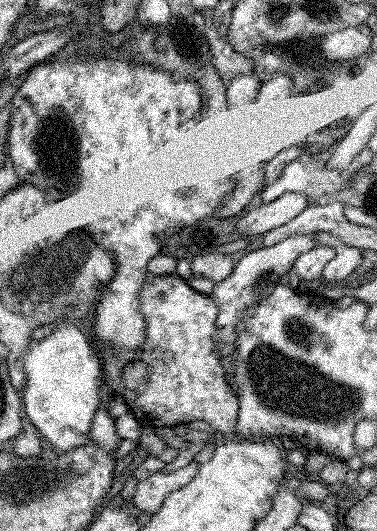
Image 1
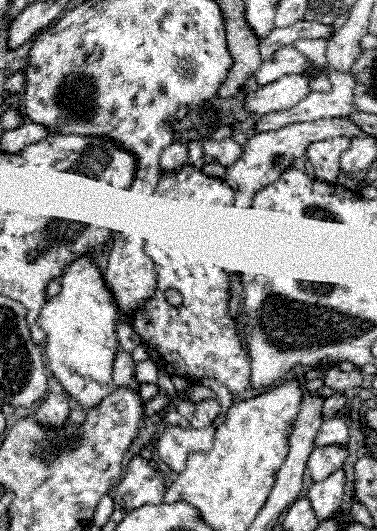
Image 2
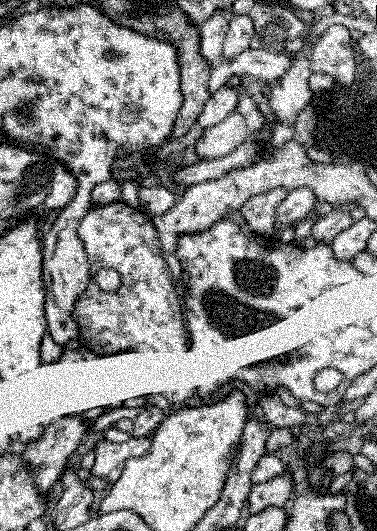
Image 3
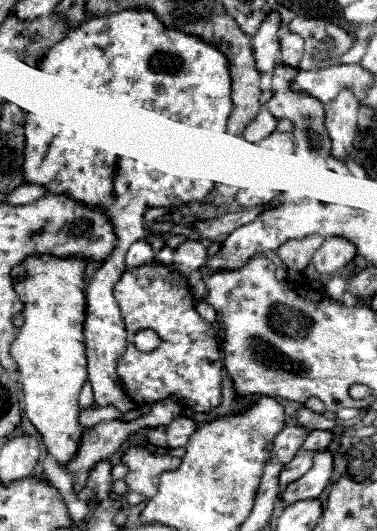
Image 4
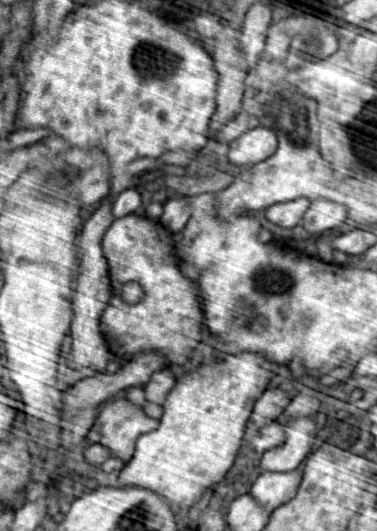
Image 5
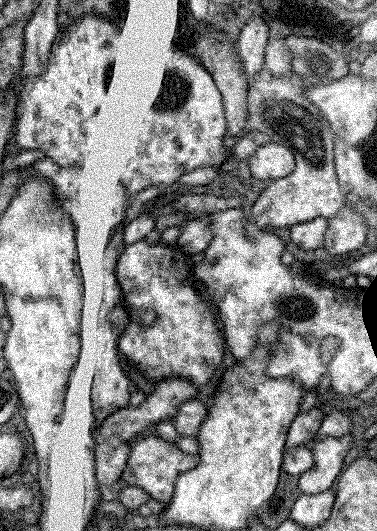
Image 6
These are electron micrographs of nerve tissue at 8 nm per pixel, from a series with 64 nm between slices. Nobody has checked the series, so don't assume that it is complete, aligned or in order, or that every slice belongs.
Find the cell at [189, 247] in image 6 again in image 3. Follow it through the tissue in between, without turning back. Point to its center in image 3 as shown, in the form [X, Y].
[155, 199]

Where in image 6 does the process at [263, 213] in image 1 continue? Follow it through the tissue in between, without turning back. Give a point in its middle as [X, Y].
[270, 163]

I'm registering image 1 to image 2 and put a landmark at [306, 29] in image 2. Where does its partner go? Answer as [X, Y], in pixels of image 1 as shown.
[310, 144]

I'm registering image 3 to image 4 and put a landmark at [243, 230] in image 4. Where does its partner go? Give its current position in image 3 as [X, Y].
[206, 184]

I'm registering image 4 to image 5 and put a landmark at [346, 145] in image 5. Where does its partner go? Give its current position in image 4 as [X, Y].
[364, 149]

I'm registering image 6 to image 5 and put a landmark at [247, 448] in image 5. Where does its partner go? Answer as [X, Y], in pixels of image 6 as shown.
[285, 475]

